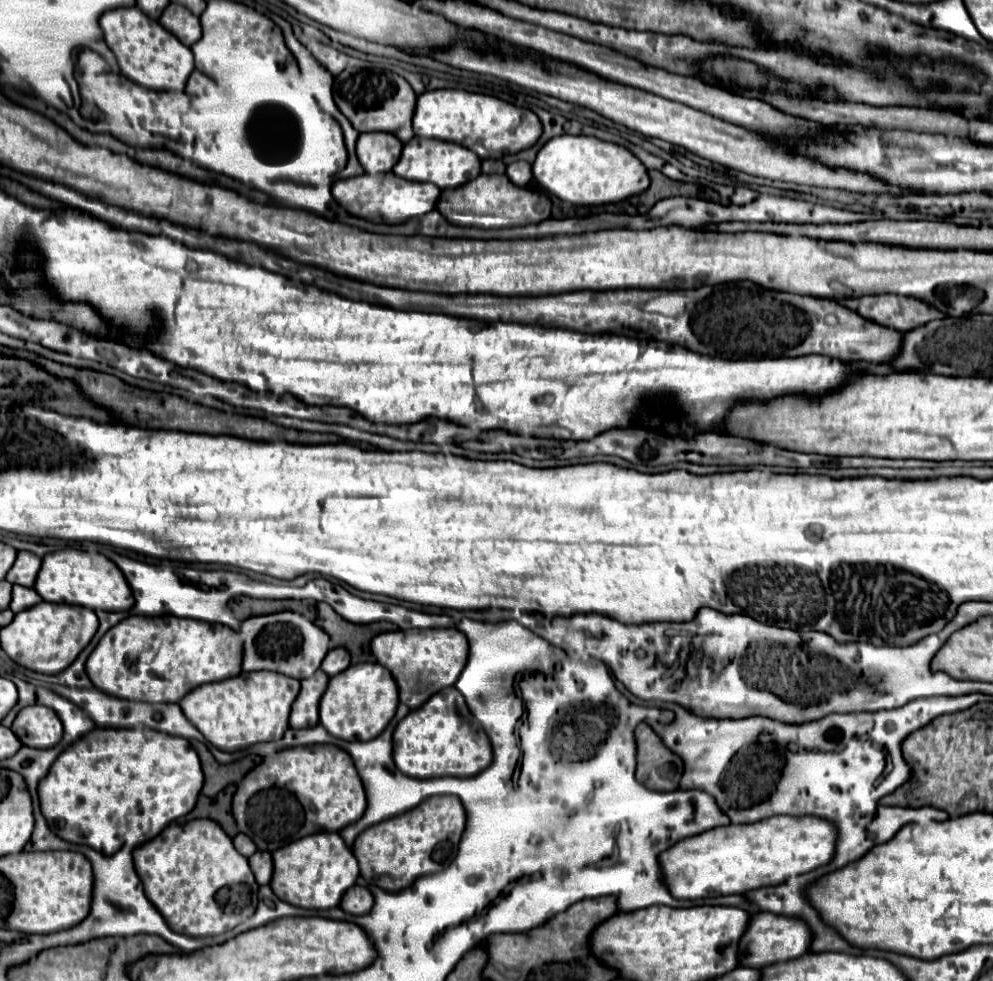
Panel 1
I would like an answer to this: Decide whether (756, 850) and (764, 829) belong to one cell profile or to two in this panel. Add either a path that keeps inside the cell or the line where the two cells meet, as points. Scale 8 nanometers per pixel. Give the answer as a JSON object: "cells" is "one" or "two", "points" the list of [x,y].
{"cells":"one","points":[[763,850]]}

